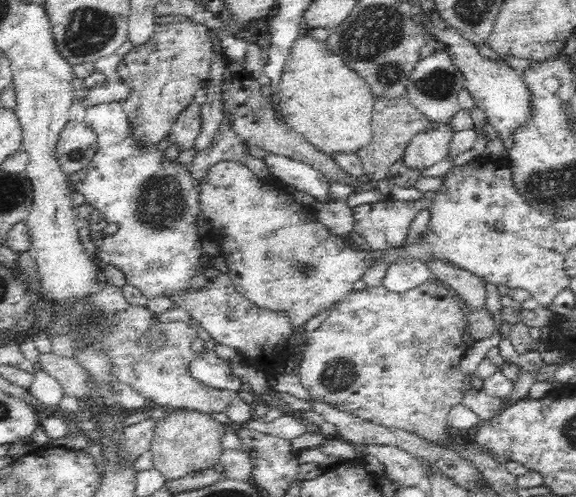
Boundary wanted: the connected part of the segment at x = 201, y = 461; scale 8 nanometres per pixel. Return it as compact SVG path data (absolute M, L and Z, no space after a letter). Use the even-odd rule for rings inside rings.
M188 409L176 410L163 419L156 420L149 448L153 468L167 480L183 478L196 470L214 468L220 462L220 454L224 451L221 438L228 431L227 428L207 413Z

